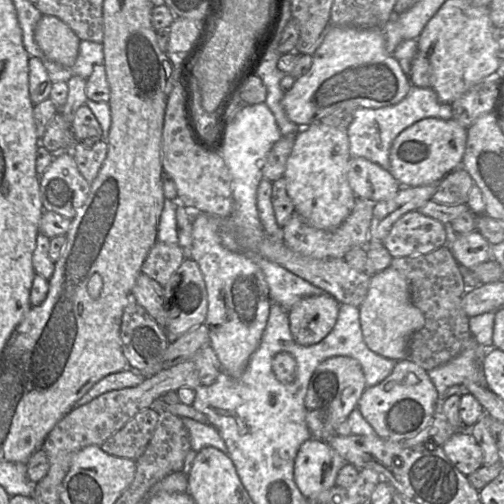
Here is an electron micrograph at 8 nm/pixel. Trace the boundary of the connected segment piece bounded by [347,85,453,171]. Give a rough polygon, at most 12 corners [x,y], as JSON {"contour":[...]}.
{"contour":[[411,86],[397,104],[356,108],[351,158],[390,171],[390,147],[407,127],[453,118],[431,87]]}

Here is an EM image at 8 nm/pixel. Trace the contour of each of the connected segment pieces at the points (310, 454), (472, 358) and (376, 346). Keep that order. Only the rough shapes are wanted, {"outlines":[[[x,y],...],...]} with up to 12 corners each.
{"outlines":[[[310,438],[299,448],[294,480],[314,501],[334,487],[345,460]],[[472,339],[459,355],[428,371],[438,394],[436,411],[464,381],[487,386],[487,348]],[[371,276],[359,307],[368,348],[395,361],[425,324],[406,277]]]}

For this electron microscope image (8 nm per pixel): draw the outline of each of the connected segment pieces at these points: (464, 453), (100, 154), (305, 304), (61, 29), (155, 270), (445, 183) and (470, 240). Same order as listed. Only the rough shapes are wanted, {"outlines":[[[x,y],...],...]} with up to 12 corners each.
{"outlines":[[[469,429],[442,447],[465,476],[483,465],[482,449]],[[105,141],[75,142],[71,152],[90,184],[107,155]],[[323,293],[289,311],[296,343],[310,346],[333,329],[340,303]],[[42,15],[34,38],[44,55],[75,64],[80,39],[62,20]],[[157,241],[141,272],[165,286],[183,260],[178,243]],[[460,166],[438,182],[432,200],[466,204],[473,184]],[[476,230],[450,231],[446,246],[468,270],[491,257],[489,242]]]}

